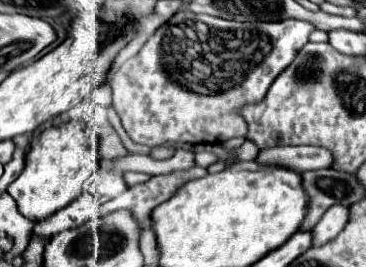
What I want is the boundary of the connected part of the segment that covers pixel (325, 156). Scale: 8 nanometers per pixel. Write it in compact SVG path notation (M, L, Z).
M302 145L302 147L270 147L262 149L256 157L262 165L282 165L294 171L314 171L314 169L328 169L334 163L334 157L328 149L316 145Z

